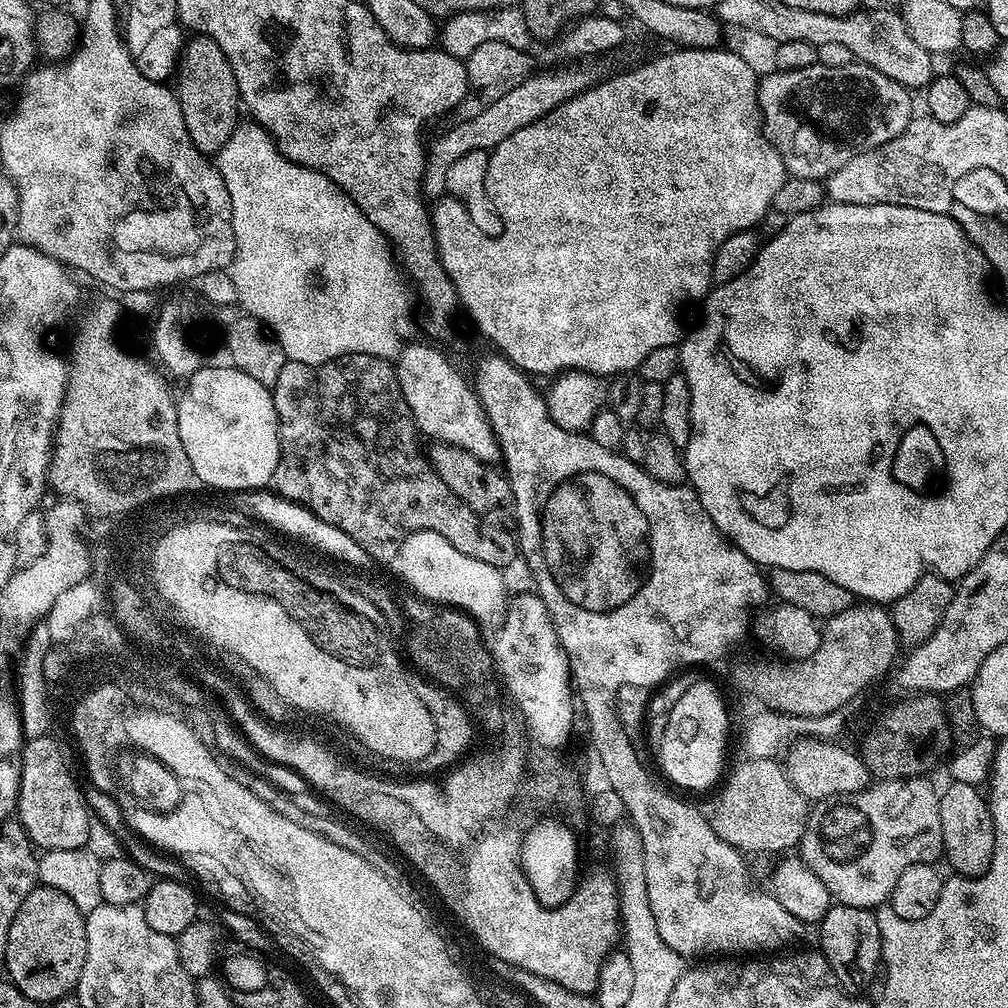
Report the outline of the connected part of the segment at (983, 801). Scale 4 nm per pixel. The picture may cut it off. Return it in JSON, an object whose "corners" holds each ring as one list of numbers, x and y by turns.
{"corners":[[951,781,949,787,941,791,939,802,939,817,942,823,942,836,944,848,944,860,947,861,950,869,955,875,964,876,968,879,980,877,986,872,993,858,994,850,994,822,989,812,987,799,983,793,972,784,958,783]]}

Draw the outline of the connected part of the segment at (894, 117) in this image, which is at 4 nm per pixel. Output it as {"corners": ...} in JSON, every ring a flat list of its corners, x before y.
{"corners":[[817,62,806,70,772,70,769,76,761,75,758,83,760,112,766,130,784,160,785,169,798,178,823,181,832,176,834,170,846,166,850,158,898,138,914,118,913,93,869,64,853,62,846,66,826,66]]}

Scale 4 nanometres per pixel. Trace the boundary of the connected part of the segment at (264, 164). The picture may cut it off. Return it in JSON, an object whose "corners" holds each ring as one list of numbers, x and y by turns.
{"corners":[[255,122,237,124,234,134,230,134,226,146,222,146,220,151,215,153,214,163,224,181,227,182,230,194,232,229,236,239,236,256,232,259,230,271,234,278,234,286,238,289,236,304,244,307,241,309,247,315,260,321,261,325,280,343,285,357,294,362,325,364,340,356,350,354,370,354,389,362,395,361,405,345,415,337,412,336,416,332,416,324,412,321,413,293,406,283,405,273,398,267,397,257,394,255,387,237,380,233,378,226,374,226,374,222,370,222,370,218,366,218,366,214,362,214,359,206,329,176,323,176,322,173,315,172,314,169,307,168,304,164,296,164,295,161,285,156,276,141,273,140,272,135,261,124]]}

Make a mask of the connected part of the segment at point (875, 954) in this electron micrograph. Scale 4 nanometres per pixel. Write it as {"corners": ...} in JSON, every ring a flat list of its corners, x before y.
{"corners":[[836,902,820,919,818,931,820,931,818,948,828,959,828,970,835,983,849,994,863,993,860,991,875,978,876,972,878,976,882,968,880,955,882,929,878,926,876,912,871,908,846,906]]}

